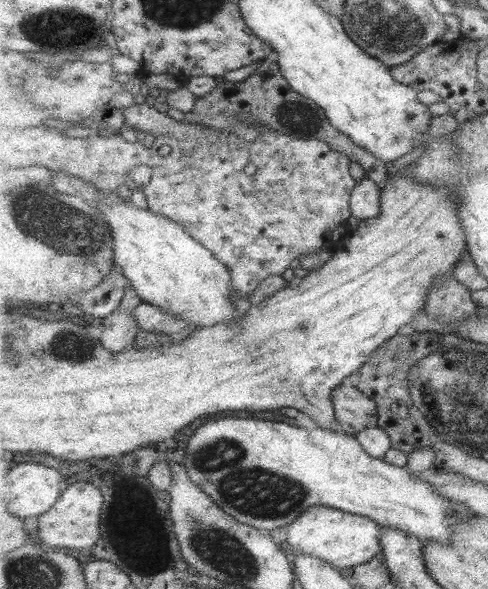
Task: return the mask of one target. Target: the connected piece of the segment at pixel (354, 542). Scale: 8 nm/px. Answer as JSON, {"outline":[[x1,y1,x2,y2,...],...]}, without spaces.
{"outline":[[315,506,296,519,288,527,287,533,289,544,295,551,323,558,338,570,344,571,372,562,383,551,382,540,378,538,380,529,381,525,369,517,351,514,332,506]]}

